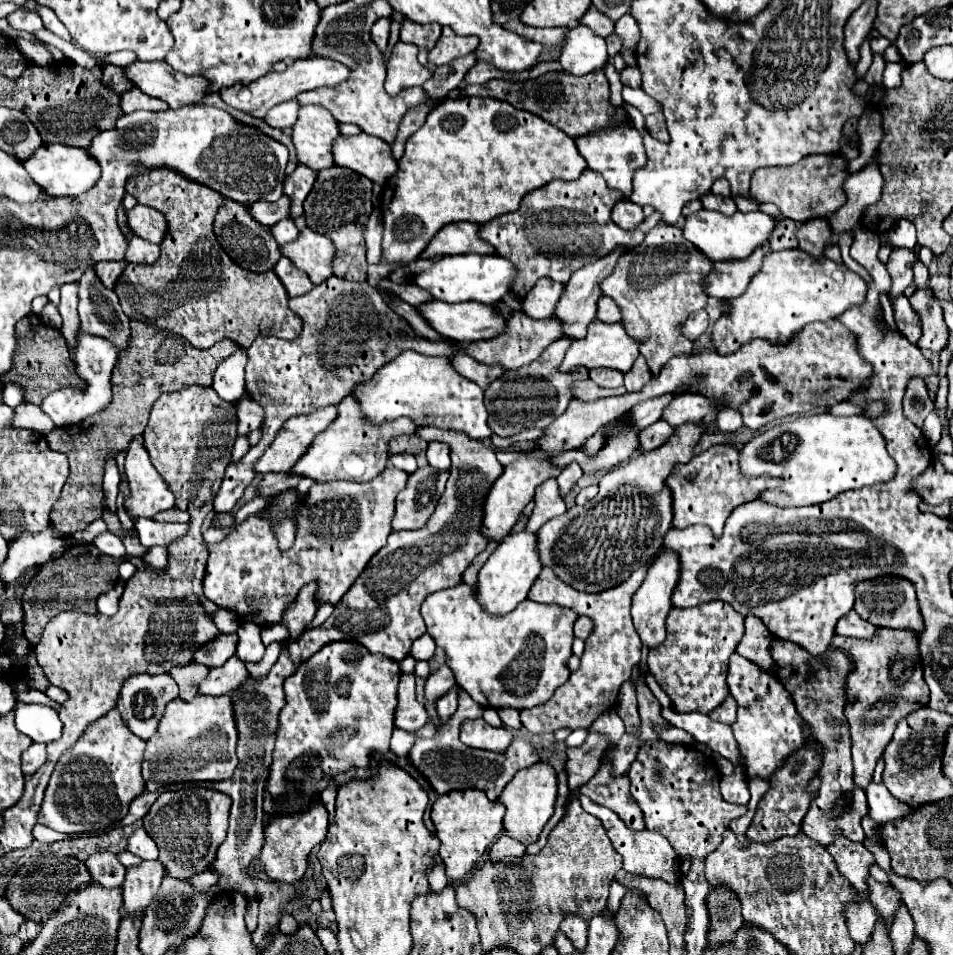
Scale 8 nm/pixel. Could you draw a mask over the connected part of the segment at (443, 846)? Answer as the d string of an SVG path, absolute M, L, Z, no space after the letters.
M452 790L438 796L432 804L430 818L434 824L434 834L442 838L438 854L444 862L448 878L462 880L482 858L486 848L500 836L504 806L500 802L490 802L482 790Z

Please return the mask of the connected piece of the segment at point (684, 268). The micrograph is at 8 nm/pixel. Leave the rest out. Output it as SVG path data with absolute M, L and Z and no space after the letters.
M672 226L668 228L668 248L628 252L618 260L614 272L600 282L602 294L612 298L620 308L628 336L642 342L640 354L646 358L654 376L660 374L670 358L692 352L692 340L682 334L680 326L692 312L706 308L708 296L702 292L702 280L710 272L712 262L696 246L684 240L678 226Z

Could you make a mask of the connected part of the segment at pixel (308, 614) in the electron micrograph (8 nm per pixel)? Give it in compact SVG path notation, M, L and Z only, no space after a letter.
M306 584L298 598L296 598L296 604L292 604L292 608L288 608L288 612L284 614L284 620L282 624L290 630L290 640L298 638L306 624L312 622L312 618L316 616L316 600L314 600L314 594L316 594L316 584Z

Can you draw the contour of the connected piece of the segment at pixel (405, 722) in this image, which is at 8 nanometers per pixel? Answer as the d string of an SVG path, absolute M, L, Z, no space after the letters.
M402 674L394 724L396 724L396 728L414 732L424 726L424 720L428 720L428 710L414 696L414 674Z

